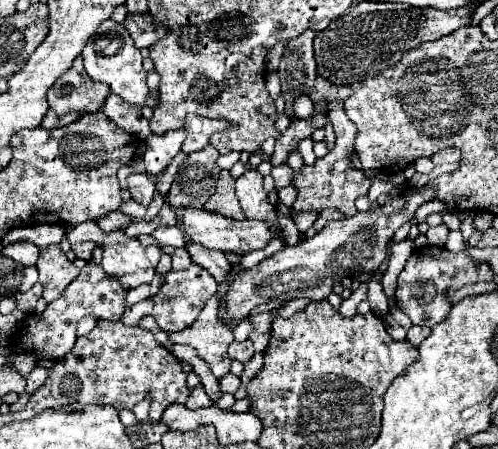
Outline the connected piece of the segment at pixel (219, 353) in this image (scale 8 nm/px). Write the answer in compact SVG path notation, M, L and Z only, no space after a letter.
M216 295L204 305L196 321L188 325L186 329L172 333L170 341L194 347L198 351L198 357L208 363L216 379L222 379L230 371L228 345L234 341L234 337L232 337L230 327L224 325L218 317Z

